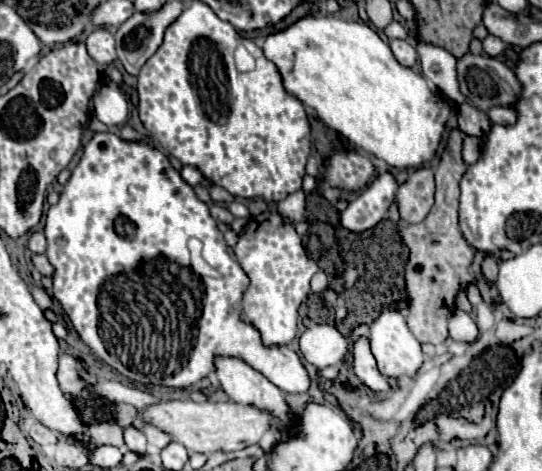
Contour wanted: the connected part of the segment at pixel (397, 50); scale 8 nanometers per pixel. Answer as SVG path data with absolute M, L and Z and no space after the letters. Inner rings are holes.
M390 40L390 50L392 50L394 58L406 68L412 68L418 60L414 46L410 46L406 40Z

